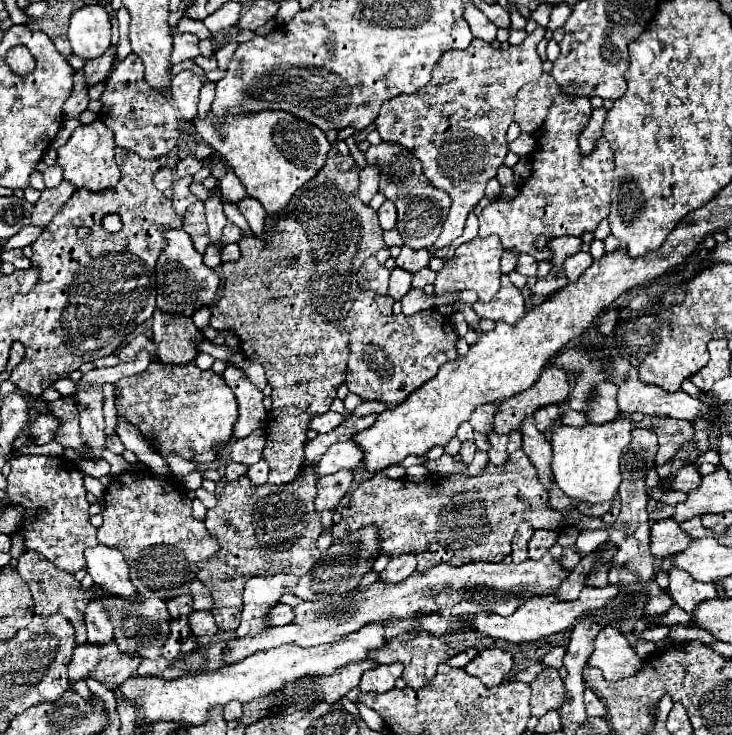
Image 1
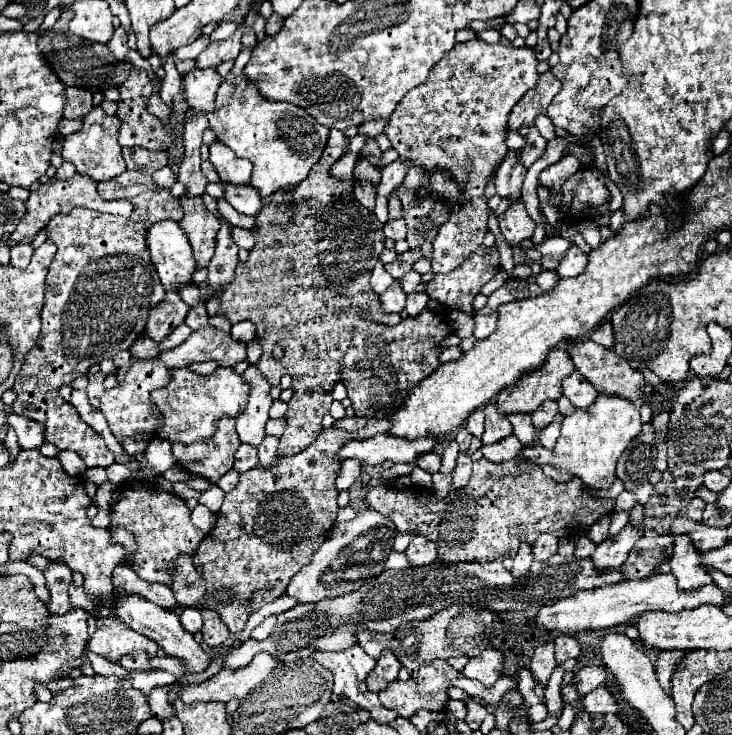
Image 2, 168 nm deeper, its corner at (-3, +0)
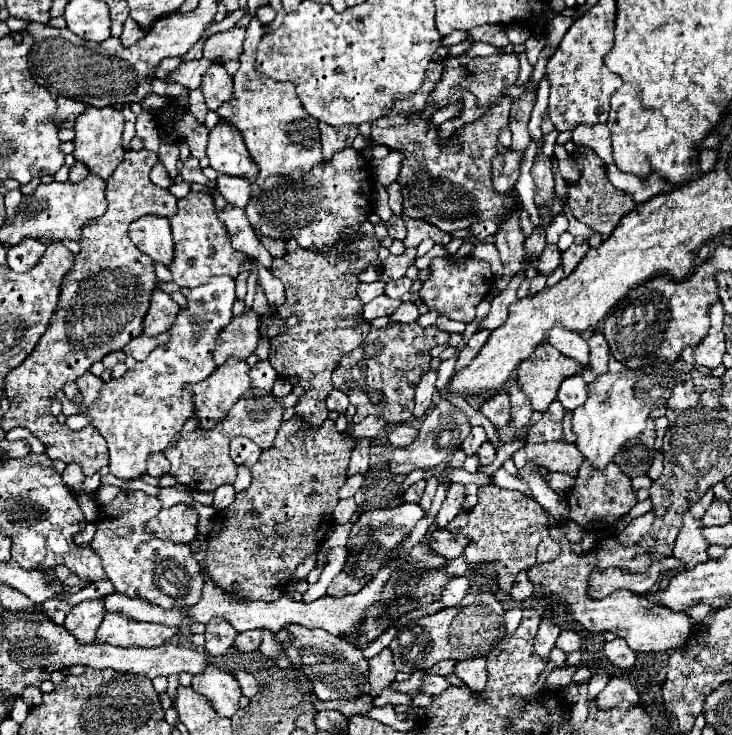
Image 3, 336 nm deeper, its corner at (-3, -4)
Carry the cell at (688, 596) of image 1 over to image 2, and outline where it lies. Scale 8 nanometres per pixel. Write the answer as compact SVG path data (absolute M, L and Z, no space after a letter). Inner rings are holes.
M686 535L674 539L674 555L670 557L670 567L678 577L678 587L684 591L692 591L712 583L708 571L702 569L702 553L694 549L694 543Z

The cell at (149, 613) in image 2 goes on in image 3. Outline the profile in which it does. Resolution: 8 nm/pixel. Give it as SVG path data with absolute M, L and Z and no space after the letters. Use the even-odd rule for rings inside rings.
M208 663L202 673L192 677L194 691L208 697L220 717L232 717L238 711L238 699L242 697L240 685L234 675Z

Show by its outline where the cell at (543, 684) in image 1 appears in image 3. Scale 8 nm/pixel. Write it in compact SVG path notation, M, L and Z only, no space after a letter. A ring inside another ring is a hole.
M544 619L540 623L538 635L534 639L534 649L536 649L536 653L540 655L542 661L546 661L546 663L550 661L550 651L554 649L558 635L560 635L560 627L554 625L550 619Z

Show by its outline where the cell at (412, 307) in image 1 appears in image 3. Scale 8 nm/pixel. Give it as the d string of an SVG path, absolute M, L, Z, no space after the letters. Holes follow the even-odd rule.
M406 301L406 303L402 303L402 305L398 307L398 311L392 315L392 321L398 321L398 323L414 323L414 321L418 321L418 317L420 317L420 313L418 313L416 303Z

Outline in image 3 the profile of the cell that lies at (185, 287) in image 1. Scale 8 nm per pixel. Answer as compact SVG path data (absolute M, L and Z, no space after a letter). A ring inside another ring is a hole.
M154 215L142 217L130 225L128 235L136 243L136 247L144 251L154 263L162 263L166 267L172 265L174 241L172 241L168 219L154 217Z

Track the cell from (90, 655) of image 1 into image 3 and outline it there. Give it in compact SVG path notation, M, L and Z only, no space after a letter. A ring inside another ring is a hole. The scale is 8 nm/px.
M106 613L102 625L98 627L94 643L110 643L118 647L160 647L178 629L156 623L130 621L130 617L118 617L116 613Z

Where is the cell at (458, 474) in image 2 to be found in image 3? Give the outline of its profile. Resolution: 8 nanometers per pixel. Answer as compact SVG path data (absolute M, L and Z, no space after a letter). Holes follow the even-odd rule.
M452 483L450 489L448 489L448 495L446 495L446 501L442 503L442 509L440 509L440 513L438 513L438 529L440 529L440 527L444 529L444 527L458 515L460 507L462 507L462 503L464 503L464 497L466 497L464 485Z

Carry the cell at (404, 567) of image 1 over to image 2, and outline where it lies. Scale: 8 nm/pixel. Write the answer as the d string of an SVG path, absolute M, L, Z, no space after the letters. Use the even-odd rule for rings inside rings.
M414 537L404 553L406 553L406 557L408 557L408 561L412 565L428 565L428 563L436 561L438 549L436 549L436 545L430 539Z

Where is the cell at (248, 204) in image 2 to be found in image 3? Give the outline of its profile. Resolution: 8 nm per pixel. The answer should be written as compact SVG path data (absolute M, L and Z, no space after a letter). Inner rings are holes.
M218 175L216 187L222 193L222 197L228 201L228 205L246 209L248 201L250 201L250 181L248 179L242 179L242 177L238 179L238 177L230 177L230 175Z

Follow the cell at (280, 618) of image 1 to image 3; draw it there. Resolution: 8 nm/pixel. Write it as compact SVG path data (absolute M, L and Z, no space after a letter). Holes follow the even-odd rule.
M252 629L246 633L238 633L238 637L234 639L234 647L240 651L256 651L262 643L262 629Z

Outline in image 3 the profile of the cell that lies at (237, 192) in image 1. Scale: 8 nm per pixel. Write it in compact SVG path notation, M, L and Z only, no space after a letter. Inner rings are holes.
M224 121L210 131L206 155L210 159L210 167L218 173L244 177L250 181L258 175L258 167L250 161L246 145L242 145L242 137L238 137L238 131Z

